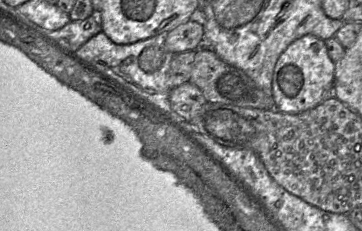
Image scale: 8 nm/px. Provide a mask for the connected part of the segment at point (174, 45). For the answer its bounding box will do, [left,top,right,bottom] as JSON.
[165,19,204,54]

